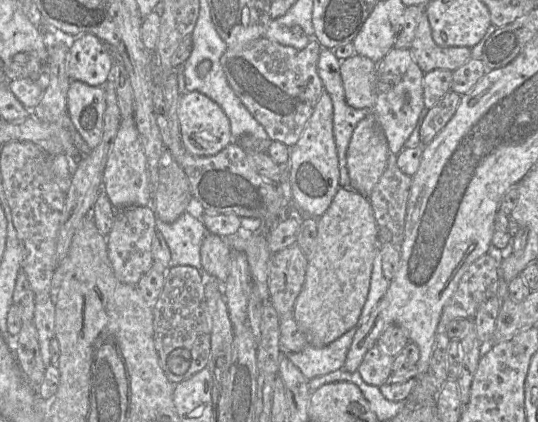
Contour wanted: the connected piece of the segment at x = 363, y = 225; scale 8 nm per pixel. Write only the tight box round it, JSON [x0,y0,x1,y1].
[293,186,379,348]

